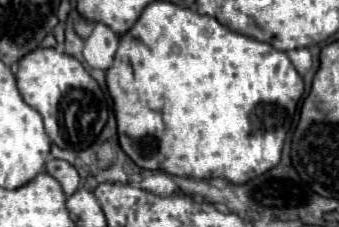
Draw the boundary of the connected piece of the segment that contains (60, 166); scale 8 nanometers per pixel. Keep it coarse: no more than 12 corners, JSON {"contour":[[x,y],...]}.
{"contour":[[66,160],[46,162],[46,172],[62,184],[66,196],[80,186],[80,176]]}

